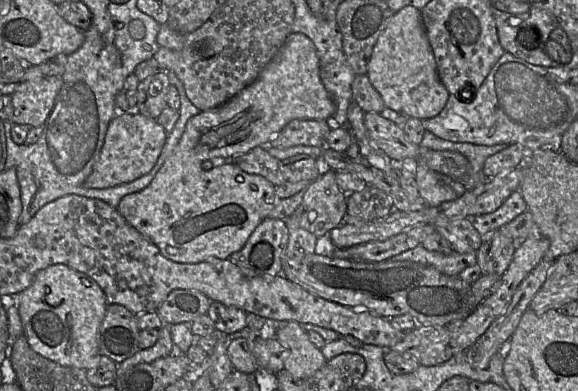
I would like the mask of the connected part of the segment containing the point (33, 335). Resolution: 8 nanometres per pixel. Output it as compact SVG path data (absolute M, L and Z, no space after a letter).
M54 264L40 270L32 284L16 296L16 307L29 346L39 355L61 366L83 370L94 367L101 355L98 334L107 306L106 296L97 282L65 264Z

